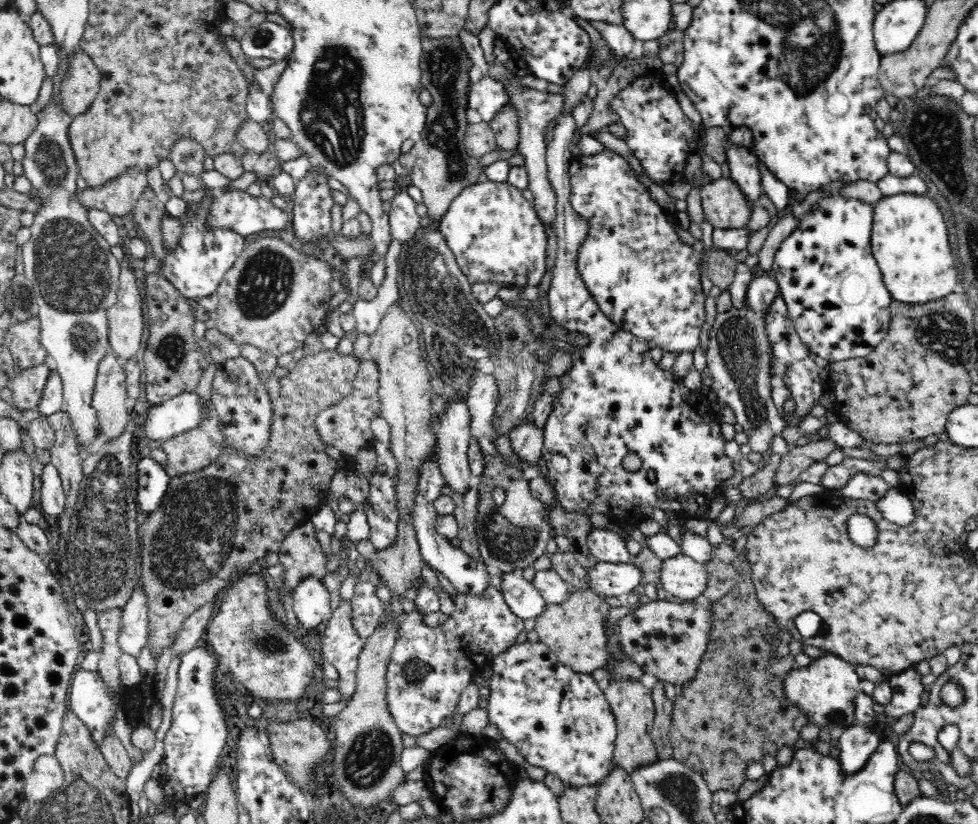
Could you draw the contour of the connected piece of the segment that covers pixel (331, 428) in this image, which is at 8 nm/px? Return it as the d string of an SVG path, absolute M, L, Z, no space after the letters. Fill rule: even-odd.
M367 357L359 364L352 392L342 398L339 404L320 412L315 421L315 427L320 433L321 439L328 447L338 448L345 458L351 459L351 463L360 448L373 448L374 433L370 428L370 421L381 417L378 380L378 367L371 358Z

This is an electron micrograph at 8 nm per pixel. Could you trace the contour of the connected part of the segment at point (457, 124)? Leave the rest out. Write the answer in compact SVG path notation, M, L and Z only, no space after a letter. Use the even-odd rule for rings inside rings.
M459 35L444 36L442 38L432 38L424 36L421 40L422 52L420 52L420 83L422 88L428 90L432 98L431 104L426 106L426 122L419 139L414 141L411 153L415 156L414 165L410 173L409 183L417 186L423 196L423 202L427 206L427 221L435 223L442 218L448 210L452 201L466 186L476 183L482 169L478 169L478 159L470 157L466 153L463 143L465 132L468 126L466 120L466 110L469 108L468 96L472 79L470 71L473 62L468 56L460 41Z

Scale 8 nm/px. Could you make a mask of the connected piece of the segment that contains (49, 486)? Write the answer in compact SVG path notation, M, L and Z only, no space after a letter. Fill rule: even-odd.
M51 462L44 465L41 475L40 504L45 514L58 517L64 510L66 497L59 470Z

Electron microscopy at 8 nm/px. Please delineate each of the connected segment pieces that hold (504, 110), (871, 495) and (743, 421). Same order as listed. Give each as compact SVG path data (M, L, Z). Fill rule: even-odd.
M512 103L502 107L490 123L496 139L496 149L516 150L520 138L519 116Z
M856 473L846 486L843 486L840 490L835 490L835 493L840 494L842 497L862 499L875 503L886 496L889 488L888 483L882 477Z
M771 275L752 278L744 300L744 312L732 310L729 315L719 314L710 330L710 343L706 353L706 366L712 375L711 390L716 393L722 407L732 408L742 432L747 436L750 451L772 453L770 444L784 430L784 421L772 401L770 376L770 345L764 321L769 307L780 296L779 284Z

